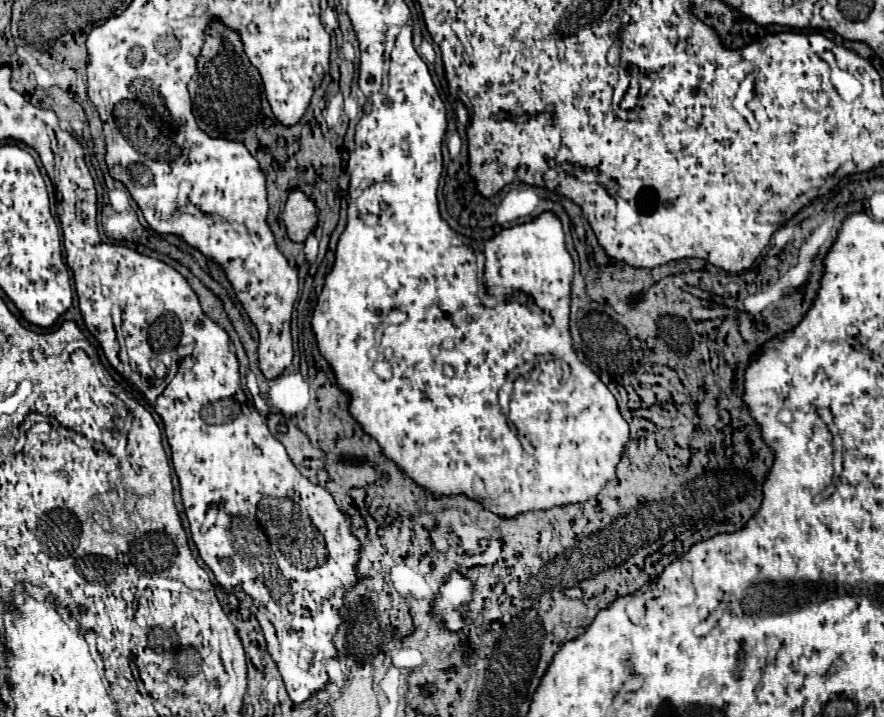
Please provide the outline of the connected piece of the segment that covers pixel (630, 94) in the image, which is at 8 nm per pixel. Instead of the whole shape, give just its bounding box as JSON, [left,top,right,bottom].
[620,86,639,111]

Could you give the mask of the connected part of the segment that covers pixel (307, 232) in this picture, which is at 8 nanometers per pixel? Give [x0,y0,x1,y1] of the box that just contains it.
[284,189,318,243]

